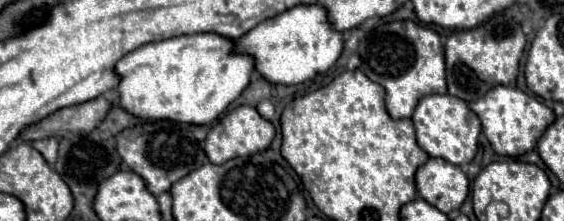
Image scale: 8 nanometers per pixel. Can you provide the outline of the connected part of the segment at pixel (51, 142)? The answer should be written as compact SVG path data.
M46 137L46 139L34 141L32 147L38 149L38 151L42 153L42 157L44 157L50 165L56 163L56 157L58 157L58 139L56 139L56 137Z

